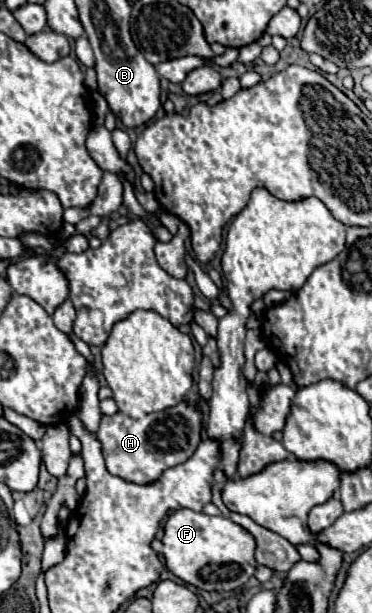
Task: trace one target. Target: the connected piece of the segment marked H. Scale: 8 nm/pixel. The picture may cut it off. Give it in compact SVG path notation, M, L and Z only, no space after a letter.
M186 402L166 408L164 412L148 414L140 420L132 420L124 412L116 412L114 416L102 416L96 436L102 444L106 468L112 476L148 484L154 482L166 468L182 464L194 454L202 438L202 416Z

